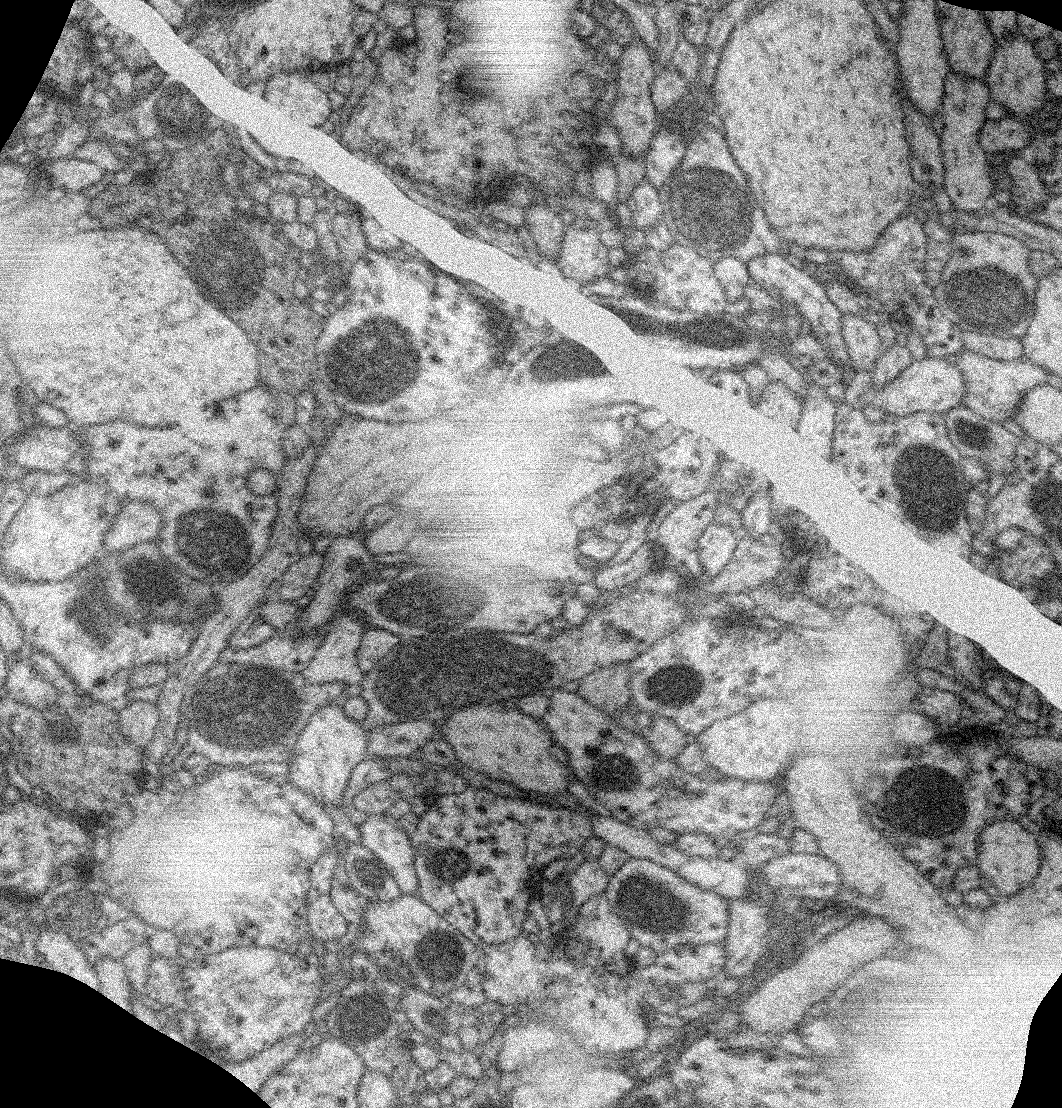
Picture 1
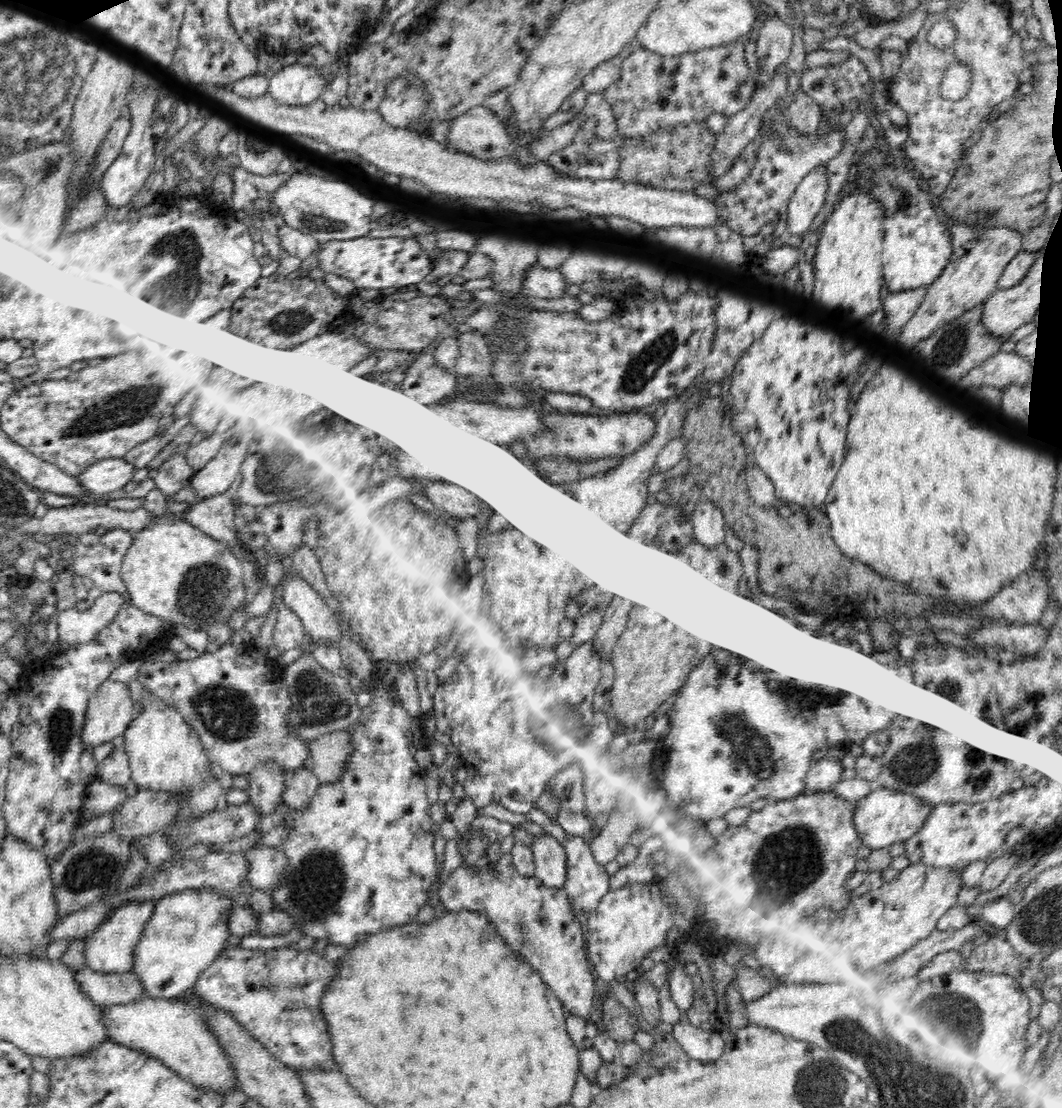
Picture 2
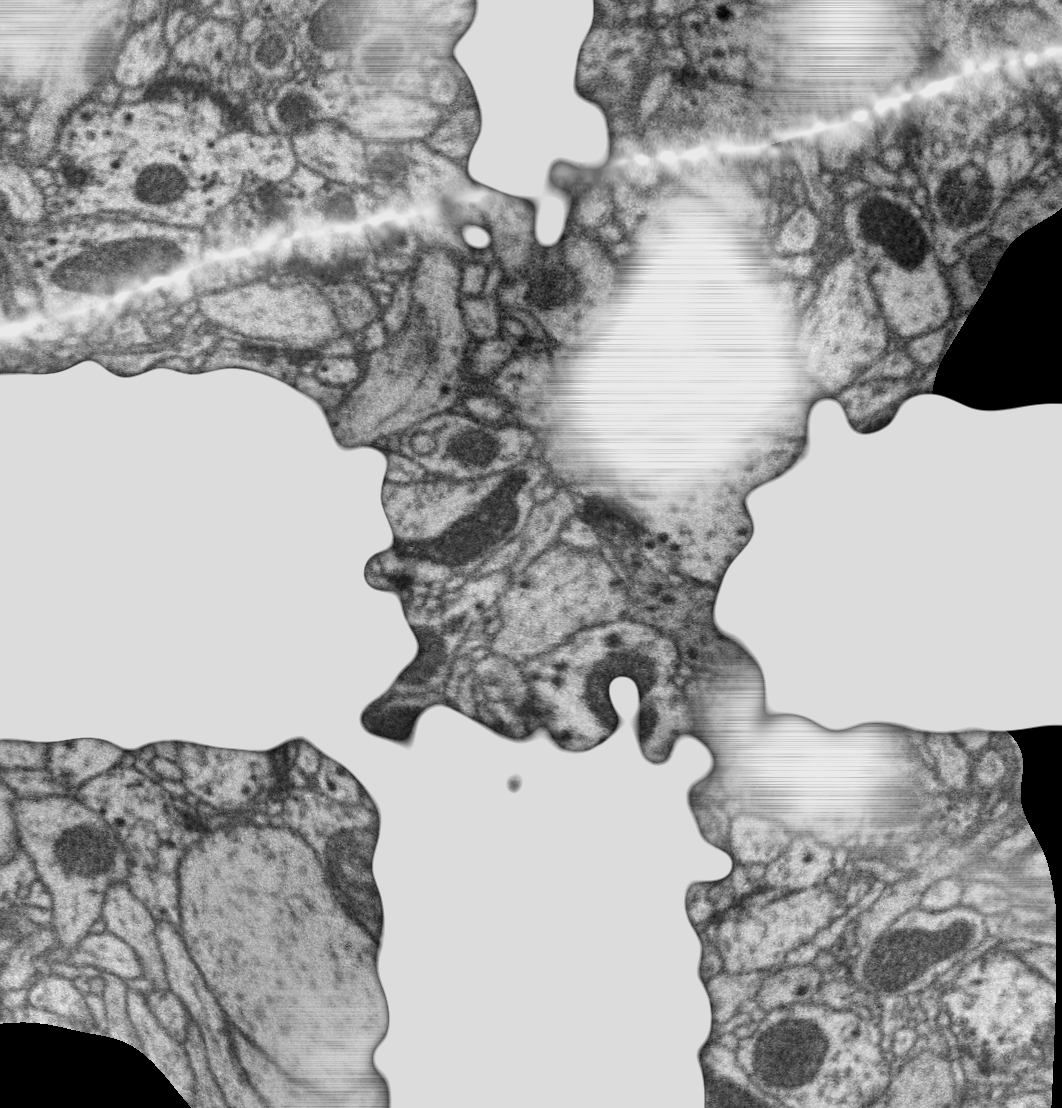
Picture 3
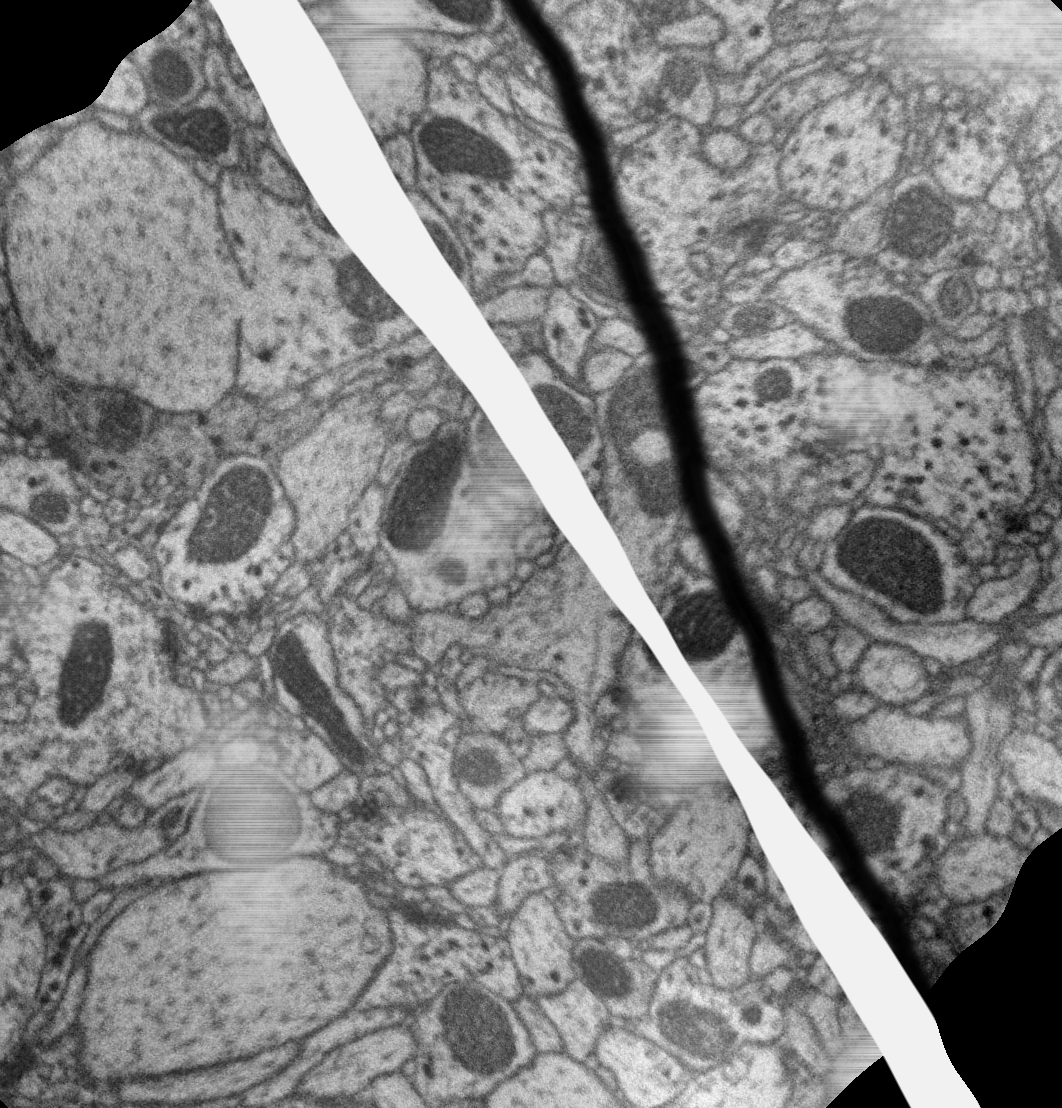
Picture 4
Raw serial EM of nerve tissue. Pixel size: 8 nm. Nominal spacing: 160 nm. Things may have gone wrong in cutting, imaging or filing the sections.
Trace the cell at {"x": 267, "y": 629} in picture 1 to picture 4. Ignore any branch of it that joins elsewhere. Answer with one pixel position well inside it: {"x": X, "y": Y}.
{"x": 537, "y": 275}

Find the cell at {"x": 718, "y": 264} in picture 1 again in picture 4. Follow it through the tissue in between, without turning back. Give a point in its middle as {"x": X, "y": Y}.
{"x": 332, "y": 798}

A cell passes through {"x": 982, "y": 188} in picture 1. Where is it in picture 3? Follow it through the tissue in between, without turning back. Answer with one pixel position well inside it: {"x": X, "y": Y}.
{"x": 125, "y": 917}

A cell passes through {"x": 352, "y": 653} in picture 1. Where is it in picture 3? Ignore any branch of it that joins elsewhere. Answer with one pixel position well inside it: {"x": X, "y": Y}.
{"x": 481, "y": 318}

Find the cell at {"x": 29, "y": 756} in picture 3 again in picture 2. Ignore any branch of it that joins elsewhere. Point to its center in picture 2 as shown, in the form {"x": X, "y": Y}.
{"x": 111, "y": 946}

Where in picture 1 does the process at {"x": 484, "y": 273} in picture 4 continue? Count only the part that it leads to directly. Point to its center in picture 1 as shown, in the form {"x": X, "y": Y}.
{"x": 101, "y": 653}

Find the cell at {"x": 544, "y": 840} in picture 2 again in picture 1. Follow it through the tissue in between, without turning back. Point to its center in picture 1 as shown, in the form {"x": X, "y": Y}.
{"x": 645, "y": 205}

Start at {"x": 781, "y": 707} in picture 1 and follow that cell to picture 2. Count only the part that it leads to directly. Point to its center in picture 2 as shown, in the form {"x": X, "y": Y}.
{"x": 174, "y": 573}

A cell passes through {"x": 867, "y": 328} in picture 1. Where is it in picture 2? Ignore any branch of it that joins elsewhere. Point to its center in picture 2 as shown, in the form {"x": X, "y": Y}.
{"x": 267, "y": 871}

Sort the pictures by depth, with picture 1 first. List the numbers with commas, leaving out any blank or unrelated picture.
1, 4, 3, 2

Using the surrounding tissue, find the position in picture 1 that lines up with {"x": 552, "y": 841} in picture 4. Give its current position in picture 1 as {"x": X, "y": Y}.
{"x": 854, "y": 452}

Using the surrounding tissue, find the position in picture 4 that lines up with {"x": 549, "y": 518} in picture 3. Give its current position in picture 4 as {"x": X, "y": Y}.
{"x": 399, "y": 428}

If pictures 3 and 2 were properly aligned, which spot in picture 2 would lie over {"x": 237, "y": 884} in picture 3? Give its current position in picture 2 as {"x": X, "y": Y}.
{"x": 407, "y": 1009}

